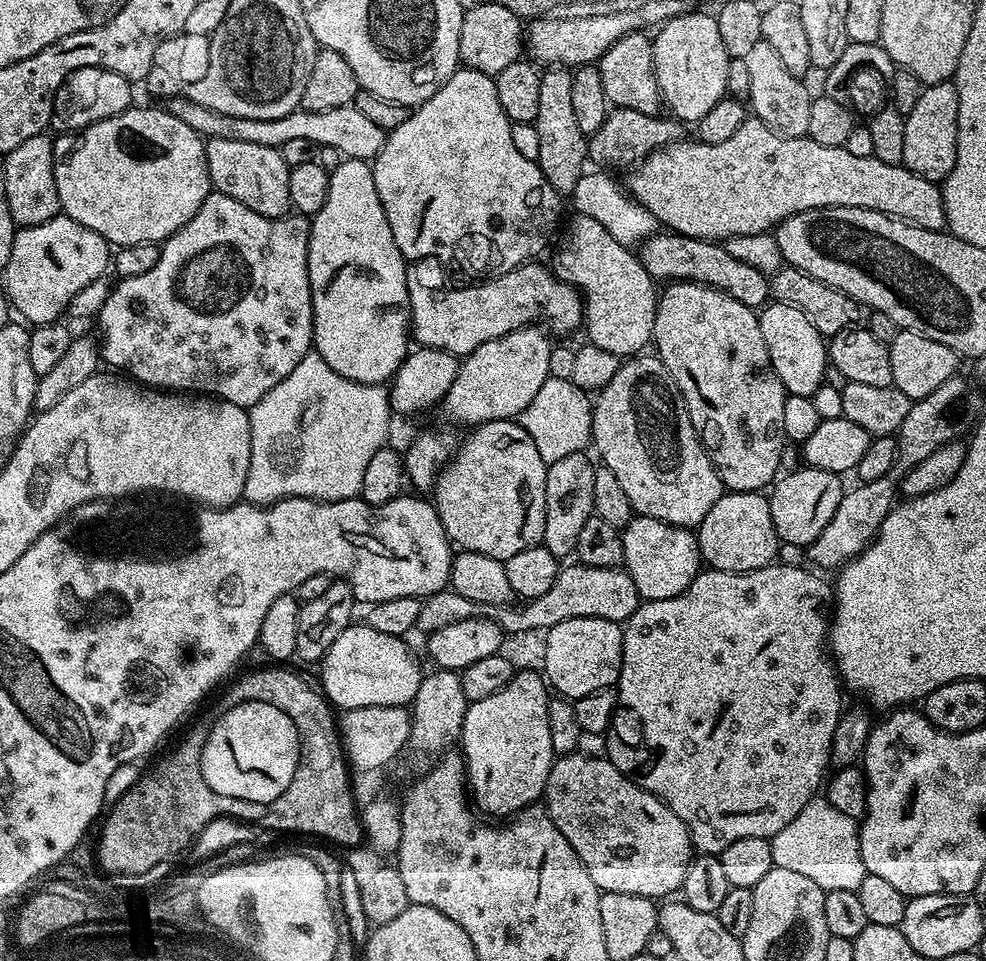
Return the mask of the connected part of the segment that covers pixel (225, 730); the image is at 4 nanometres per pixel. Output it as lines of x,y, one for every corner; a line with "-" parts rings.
242,702
213,719
201,754
202,778
226,798
246,798
265,806
290,786
300,761
300,739
290,716
267,702

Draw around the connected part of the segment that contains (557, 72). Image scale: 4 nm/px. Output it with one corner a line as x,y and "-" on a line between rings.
552,66
541,75
542,90
538,101
538,114
534,121
536,128
536,152
534,159
539,164
546,182
561,194
570,194
578,186
578,178
586,171
588,141
578,130
570,95
572,72
564,66

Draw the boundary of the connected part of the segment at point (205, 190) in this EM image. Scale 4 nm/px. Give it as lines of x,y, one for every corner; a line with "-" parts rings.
133,106
114,118
106,118
96,124
91,124
88,128
81,128
79,132
57,135
52,141
54,182
58,186
58,198
63,215
70,217
74,222
78,222
90,230
94,230
112,246
125,248
126,246
134,246
138,242
160,244
168,237
173,236
179,228
186,226
186,222
190,222
190,218
194,218
194,214
198,214
198,210
202,206
202,202
208,197
209,192
213,191
212,180
208,176
208,167
206,166
205,143
205,137
198,135
194,130
190,130
190,126
186,126
186,122
182,122
182,118
170,114
163,107
139,108
139,106

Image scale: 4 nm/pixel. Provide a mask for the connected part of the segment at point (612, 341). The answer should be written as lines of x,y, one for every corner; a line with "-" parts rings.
580,213
573,217
560,234
550,270
564,284
581,293
587,341
619,358
633,357
652,340
658,302
655,283
639,257
611,237
594,218

